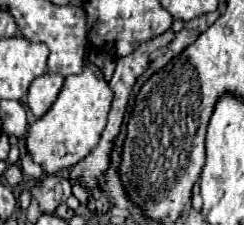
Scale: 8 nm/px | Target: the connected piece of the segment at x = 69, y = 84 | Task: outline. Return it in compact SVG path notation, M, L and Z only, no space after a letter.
M86 65L80 75L70 75L64 81L64 87L52 109L40 117L26 135L26 151L30 153L32 161L38 163L44 173L60 173L62 169L74 167L98 145L106 127L110 103L112 89L98 67Z

